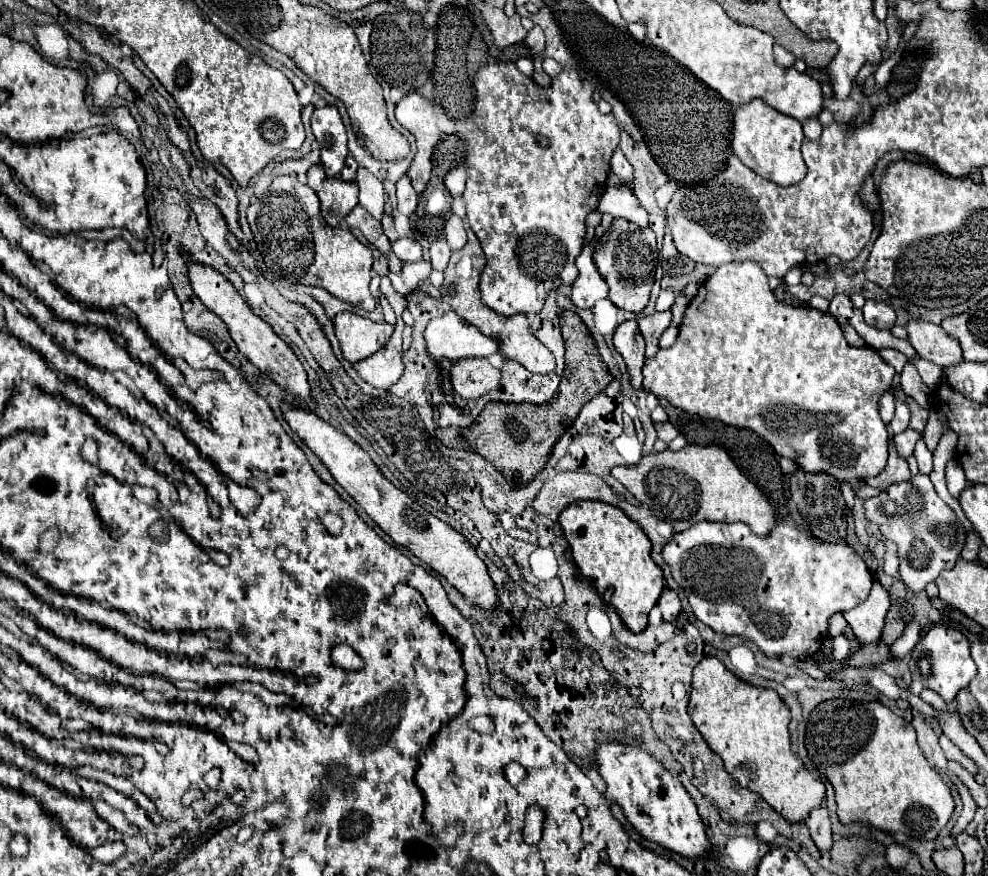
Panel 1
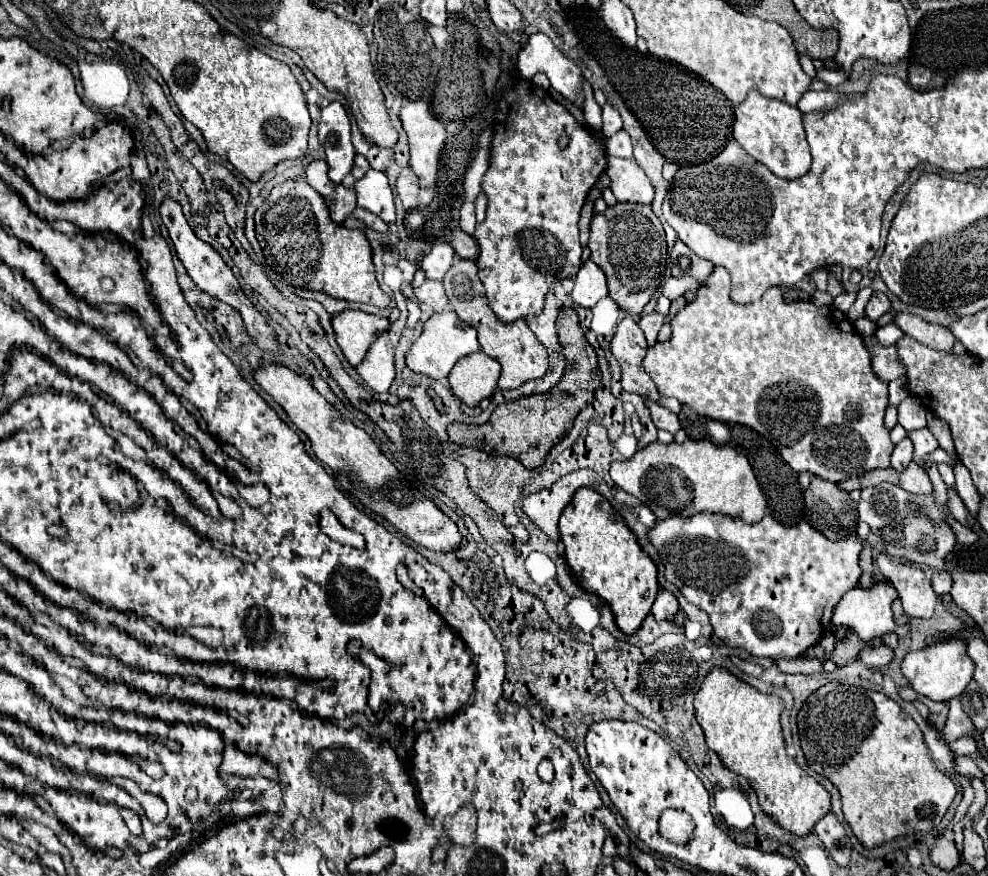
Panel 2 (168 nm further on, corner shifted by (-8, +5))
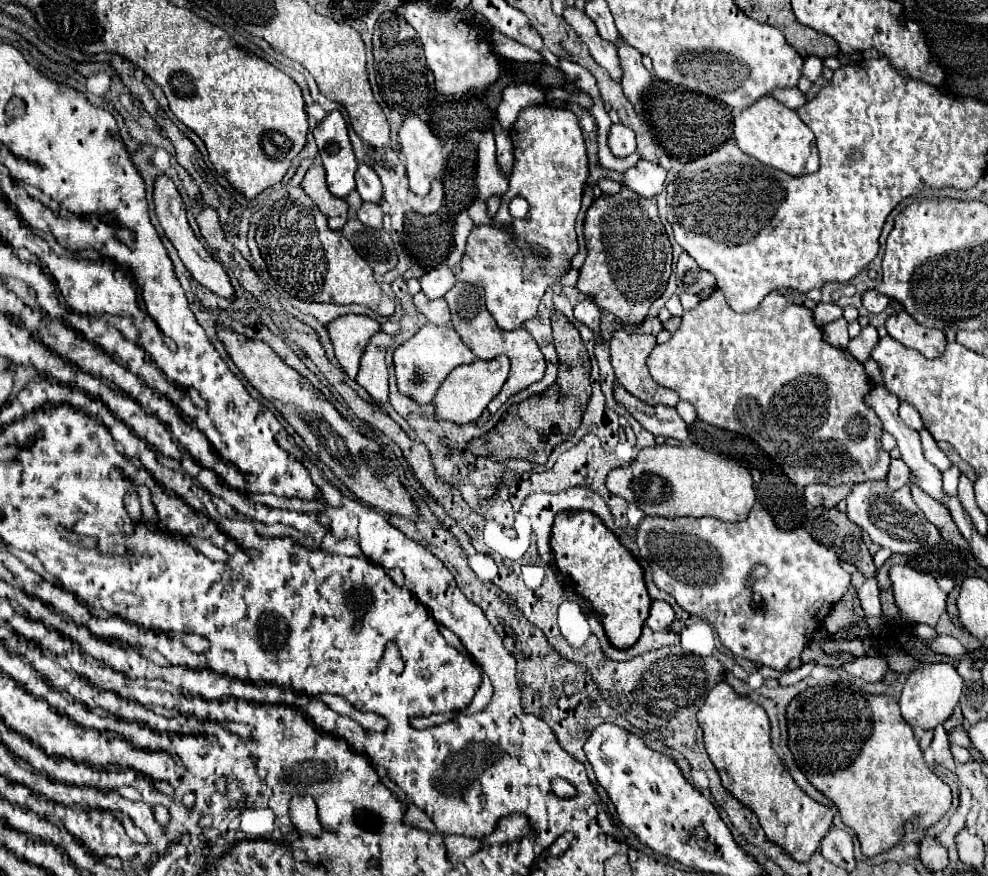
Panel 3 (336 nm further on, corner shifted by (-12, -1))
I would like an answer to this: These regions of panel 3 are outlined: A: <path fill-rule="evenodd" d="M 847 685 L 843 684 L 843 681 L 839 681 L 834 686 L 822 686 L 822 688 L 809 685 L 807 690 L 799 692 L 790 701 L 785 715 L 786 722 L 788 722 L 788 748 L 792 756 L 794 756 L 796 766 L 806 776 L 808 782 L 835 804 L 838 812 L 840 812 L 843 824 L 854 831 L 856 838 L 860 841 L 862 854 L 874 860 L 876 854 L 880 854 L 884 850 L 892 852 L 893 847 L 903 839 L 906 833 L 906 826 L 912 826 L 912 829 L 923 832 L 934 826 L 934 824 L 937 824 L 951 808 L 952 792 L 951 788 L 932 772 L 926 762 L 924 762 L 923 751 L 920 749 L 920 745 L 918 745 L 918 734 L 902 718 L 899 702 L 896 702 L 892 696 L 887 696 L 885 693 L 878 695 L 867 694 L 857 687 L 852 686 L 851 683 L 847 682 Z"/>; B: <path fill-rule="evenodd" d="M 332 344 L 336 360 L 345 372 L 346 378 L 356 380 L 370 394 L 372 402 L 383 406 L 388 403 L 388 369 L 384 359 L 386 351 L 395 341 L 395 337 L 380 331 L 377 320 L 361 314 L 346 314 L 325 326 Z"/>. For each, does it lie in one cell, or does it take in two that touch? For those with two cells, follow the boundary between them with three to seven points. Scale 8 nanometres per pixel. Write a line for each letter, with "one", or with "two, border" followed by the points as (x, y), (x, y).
A: one
B: two, border (379, 331), (374, 333), (367, 341), (359, 357), (358, 371), (355, 379)

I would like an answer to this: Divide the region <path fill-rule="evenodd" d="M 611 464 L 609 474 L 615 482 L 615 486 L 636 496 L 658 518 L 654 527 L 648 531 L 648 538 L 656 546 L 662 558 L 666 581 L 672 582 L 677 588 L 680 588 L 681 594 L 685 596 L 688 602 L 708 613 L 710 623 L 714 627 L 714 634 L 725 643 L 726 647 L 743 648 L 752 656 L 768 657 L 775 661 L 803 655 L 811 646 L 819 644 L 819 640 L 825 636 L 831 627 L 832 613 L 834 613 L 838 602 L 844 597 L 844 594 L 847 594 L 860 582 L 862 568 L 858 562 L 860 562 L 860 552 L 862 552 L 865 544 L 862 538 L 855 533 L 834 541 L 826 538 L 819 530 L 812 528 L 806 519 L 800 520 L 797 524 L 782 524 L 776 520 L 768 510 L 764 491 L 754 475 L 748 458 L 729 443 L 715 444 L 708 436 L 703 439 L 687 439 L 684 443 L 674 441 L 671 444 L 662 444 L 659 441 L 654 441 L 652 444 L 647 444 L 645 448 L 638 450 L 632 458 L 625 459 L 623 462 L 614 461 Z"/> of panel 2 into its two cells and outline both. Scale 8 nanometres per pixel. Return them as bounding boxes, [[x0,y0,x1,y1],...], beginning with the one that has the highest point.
[[609,436,768,523],[648,510,865,661]]

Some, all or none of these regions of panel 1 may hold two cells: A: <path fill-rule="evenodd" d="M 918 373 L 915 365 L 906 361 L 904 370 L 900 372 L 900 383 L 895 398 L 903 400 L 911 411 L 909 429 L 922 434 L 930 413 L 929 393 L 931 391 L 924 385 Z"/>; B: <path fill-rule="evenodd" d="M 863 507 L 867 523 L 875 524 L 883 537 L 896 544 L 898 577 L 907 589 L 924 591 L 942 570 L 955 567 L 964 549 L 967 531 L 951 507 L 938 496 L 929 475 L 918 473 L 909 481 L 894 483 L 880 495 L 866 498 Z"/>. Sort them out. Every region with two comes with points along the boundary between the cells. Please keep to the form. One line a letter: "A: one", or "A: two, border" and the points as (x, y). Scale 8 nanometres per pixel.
A: two, border (900, 385), (901, 390), (907, 396), (911, 397), (921, 406), (928, 408)
B: one

